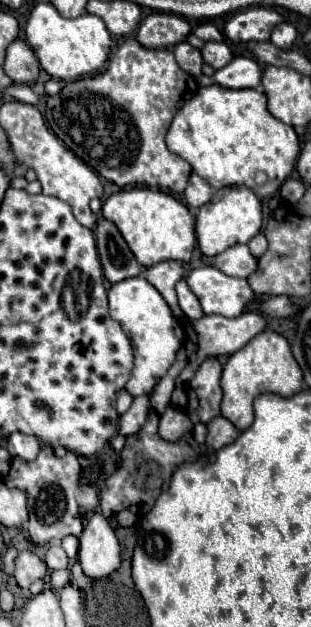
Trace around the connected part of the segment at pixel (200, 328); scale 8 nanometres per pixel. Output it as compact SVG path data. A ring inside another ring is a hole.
M243 312L241 316L237 316L237 318L225 318L225 316L203 316L203 318L199 318L199 320L189 320L189 324L191 324L191 328L195 330L195 334L197 334L197 340L199 340L199 350L197 350L197 354L195 354L195 358L183 368L183 372L179 374L179 378L175 380L177 382L177 386L179 384L185 384L185 382L189 382L191 378L193 378L193 374L197 372L197 368L199 368L199 364L203 362L203 360L207 360L207 358L213 358L213 356L231 356L233 352L237 352L237 350L241 350L251 338L255 338L261 330L265 330L265 318L261 316L261 314L257 314L257 312Z

